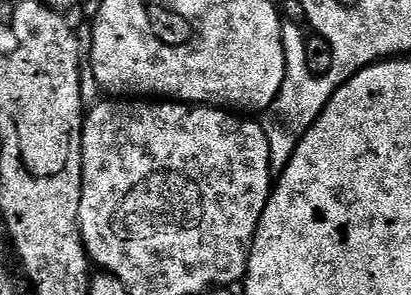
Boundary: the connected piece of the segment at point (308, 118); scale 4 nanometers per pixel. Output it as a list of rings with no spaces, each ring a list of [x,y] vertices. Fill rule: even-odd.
[[[282,22],[281,36],[285,42],[285,80],[281,86],[281,94],[277,95],[275,101],[263,112],[263,126],[273,145],[274,156],[285,161],[303,136],[313,128],[313,124],[333,98],[335,88],[325,87],[325,75],[309,74],[305,52],[306,36],[301,35],[295,24]]]

